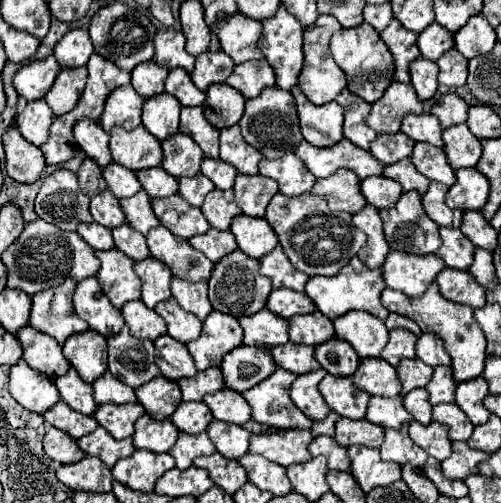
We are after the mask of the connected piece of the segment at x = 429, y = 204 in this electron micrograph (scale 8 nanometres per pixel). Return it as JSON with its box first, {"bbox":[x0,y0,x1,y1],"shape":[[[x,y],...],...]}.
{"bbox":[423,182,461,228],"shape":[[[431,182],[431,188],[427,190],[427,194],[423,196],[423,208],[427,212],[427,216],[437,222],[439,226],[447,226],[447,228],[459,228],[461,226],[461,210],[453,210],[445,204],[445,194],[447,194],[447,186],[441,182]]]}

